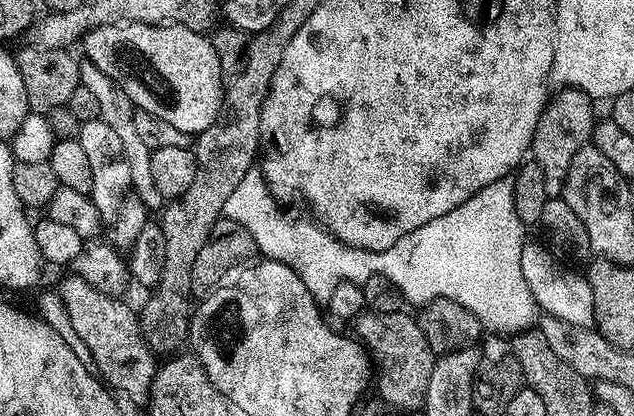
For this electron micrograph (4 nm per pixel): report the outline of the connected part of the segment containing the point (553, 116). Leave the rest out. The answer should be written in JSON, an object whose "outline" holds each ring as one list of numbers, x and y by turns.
{"outline":[[564,88,558,93,558,96,556,93,546,103,545,110,535,126,531,149,532,159,543,169,543,178,547,182,547,194,550,198,560,197,564,193,567,172,571,170,571,158,575,158,575,154,579,154,579,150,592,141,595,123,594,101,574,88]]}

